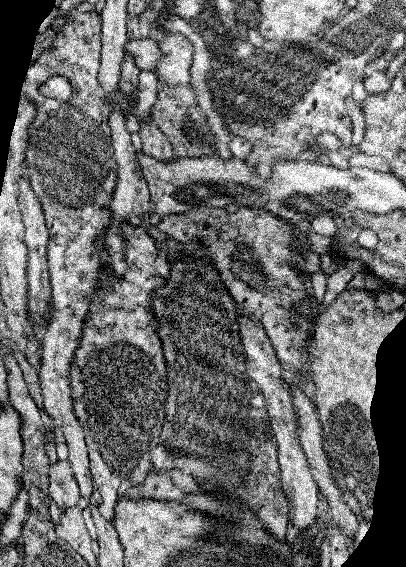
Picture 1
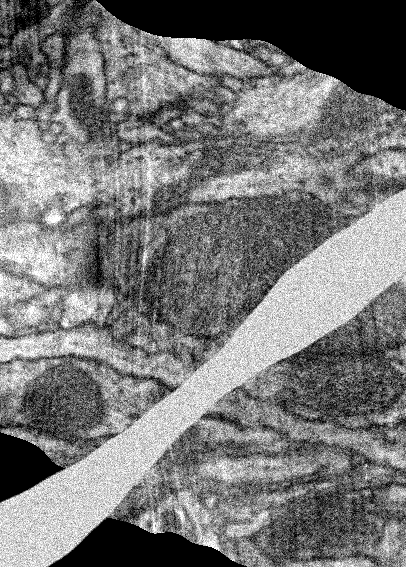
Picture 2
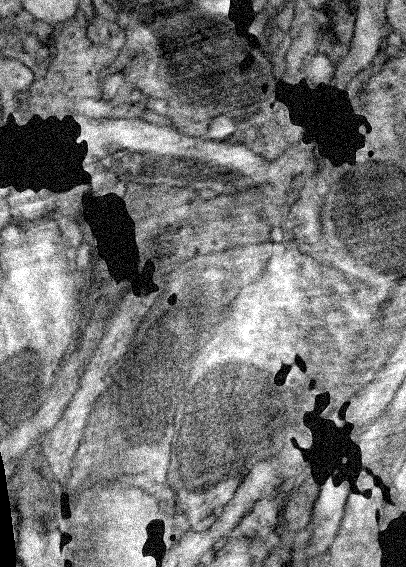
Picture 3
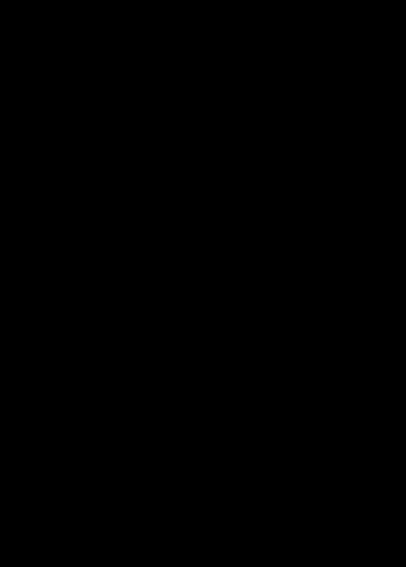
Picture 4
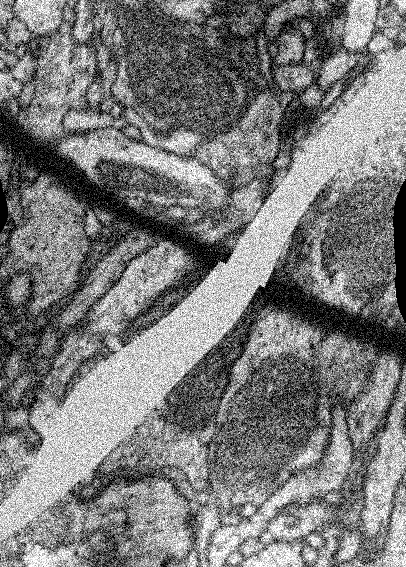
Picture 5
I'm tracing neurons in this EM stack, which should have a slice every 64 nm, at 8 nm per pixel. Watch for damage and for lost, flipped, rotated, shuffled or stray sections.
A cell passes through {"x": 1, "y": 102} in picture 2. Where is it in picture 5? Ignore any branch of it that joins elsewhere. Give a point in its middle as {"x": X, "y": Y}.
{"x": 82, "y": 31}

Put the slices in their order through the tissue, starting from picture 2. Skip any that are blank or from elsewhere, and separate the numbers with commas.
2, 1, 3, 5

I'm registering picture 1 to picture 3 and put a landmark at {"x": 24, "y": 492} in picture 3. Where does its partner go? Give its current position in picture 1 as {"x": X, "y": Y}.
{"x": 317, "y": 550}

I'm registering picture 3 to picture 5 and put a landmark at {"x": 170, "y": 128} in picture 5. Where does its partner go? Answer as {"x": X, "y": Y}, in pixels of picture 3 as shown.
{"x": 209, "y": 117}

